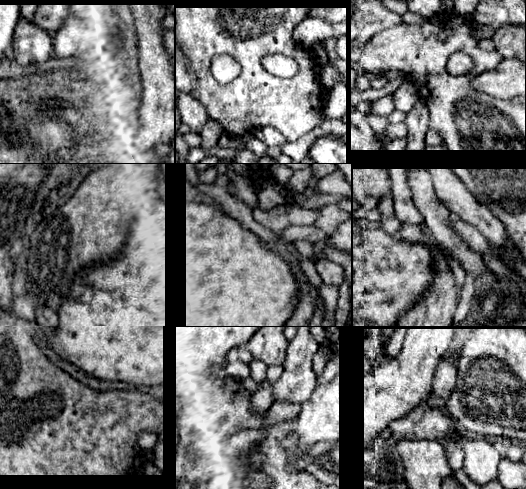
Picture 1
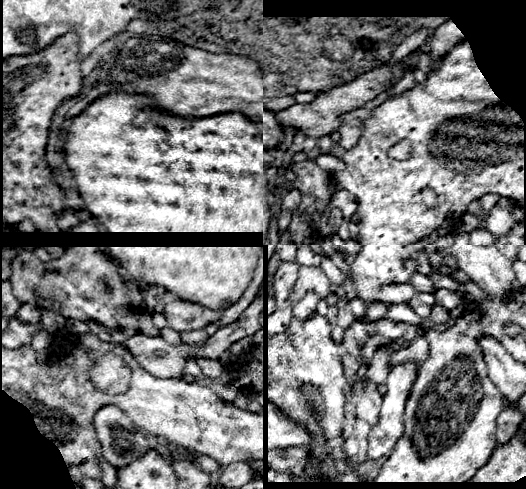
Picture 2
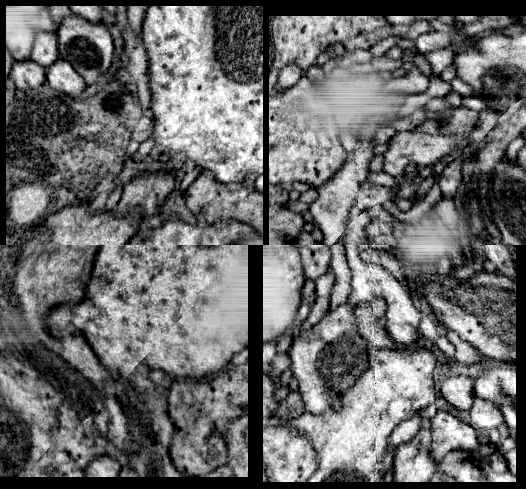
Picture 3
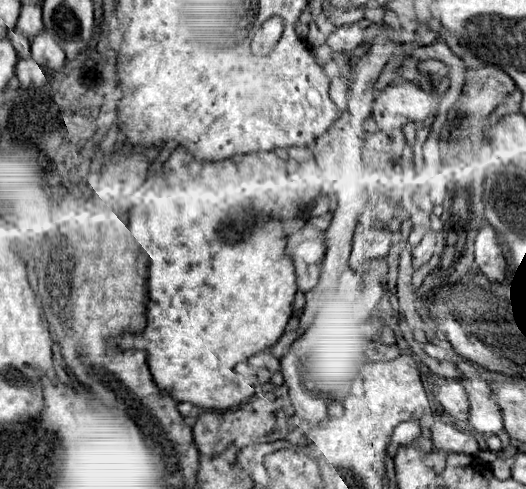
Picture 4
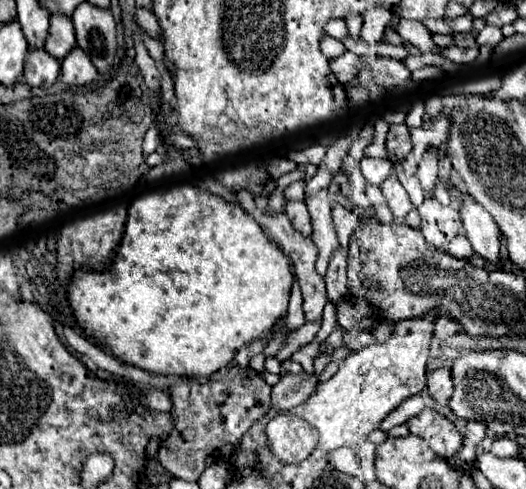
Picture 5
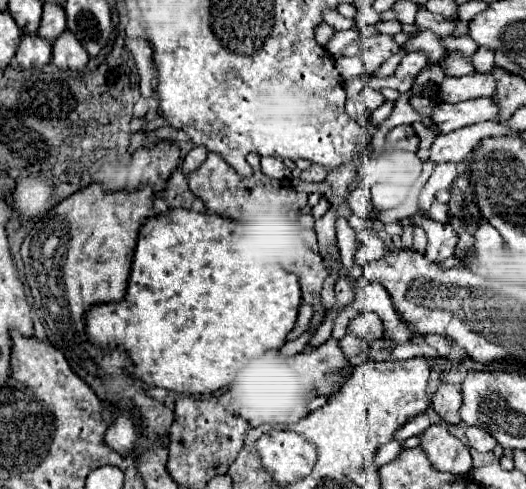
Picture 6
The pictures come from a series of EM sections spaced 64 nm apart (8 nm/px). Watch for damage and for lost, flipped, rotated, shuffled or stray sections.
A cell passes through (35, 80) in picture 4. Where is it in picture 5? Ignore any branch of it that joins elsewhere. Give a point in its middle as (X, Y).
(41, 71)

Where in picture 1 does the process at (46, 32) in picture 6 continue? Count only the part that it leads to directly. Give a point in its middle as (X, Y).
(51, 16)

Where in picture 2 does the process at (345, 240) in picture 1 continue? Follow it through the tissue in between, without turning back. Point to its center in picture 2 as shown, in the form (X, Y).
(304, 310)

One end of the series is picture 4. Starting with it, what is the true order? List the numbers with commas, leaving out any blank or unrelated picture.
4, 3, 6, 5, 2, 1

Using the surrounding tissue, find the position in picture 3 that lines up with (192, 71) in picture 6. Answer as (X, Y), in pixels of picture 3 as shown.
(200, 94)

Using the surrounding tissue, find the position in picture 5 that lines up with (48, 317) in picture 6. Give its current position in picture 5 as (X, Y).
(38, 289)

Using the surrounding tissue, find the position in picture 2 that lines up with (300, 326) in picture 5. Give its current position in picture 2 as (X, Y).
(208, 333)

